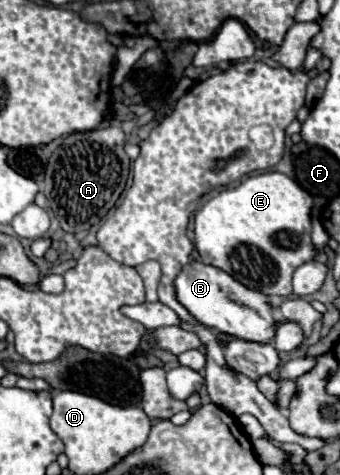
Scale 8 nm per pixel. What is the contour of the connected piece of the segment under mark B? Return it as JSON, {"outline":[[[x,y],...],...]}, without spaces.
{"outline":[[[190,262],[186,264],[186,268],[182,268],[174,284],[176,284],[178,300],[204,326],[216,328],[222,334],[228,334],[246,342],[270,344],[274,340],[278,322],[274,318],[276,308],[268,302],[268,296],[258,290],[246,288],[244,284],[240,284],[220,268],[214,268],[202,262]]]}

